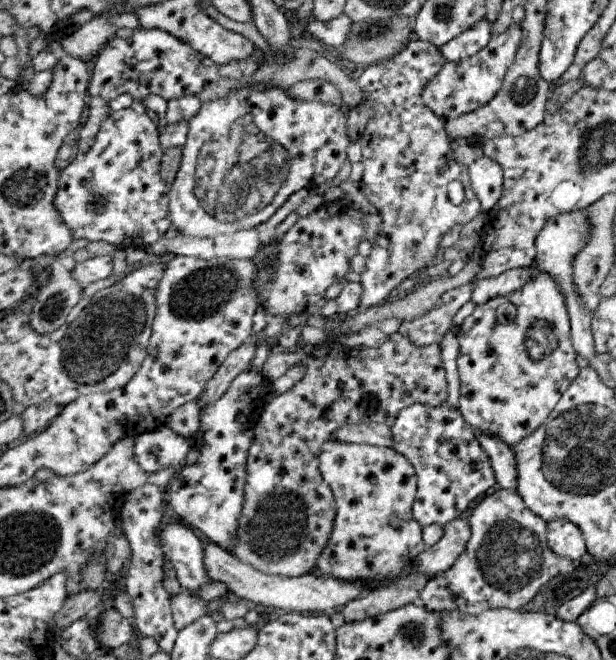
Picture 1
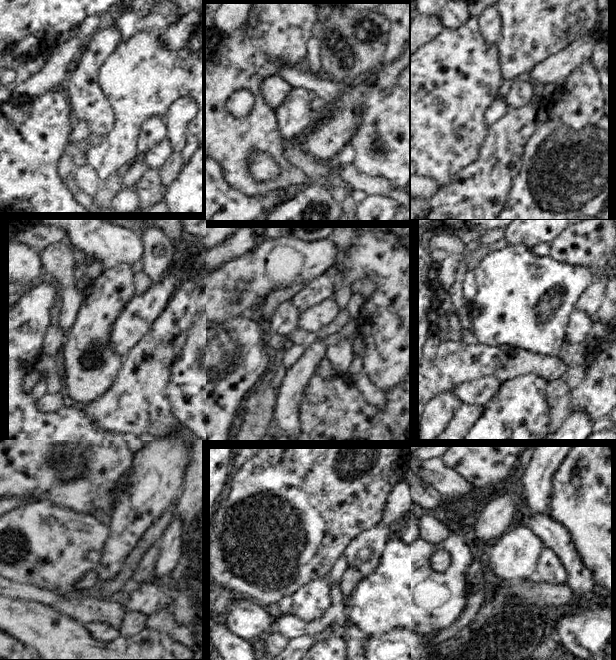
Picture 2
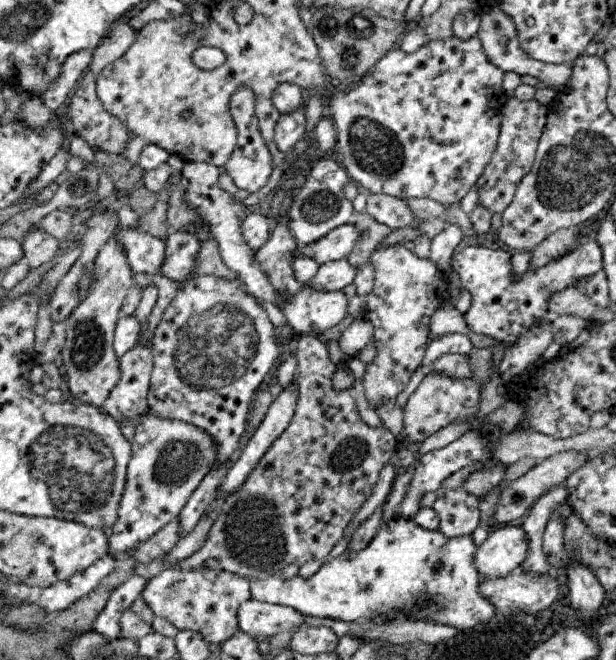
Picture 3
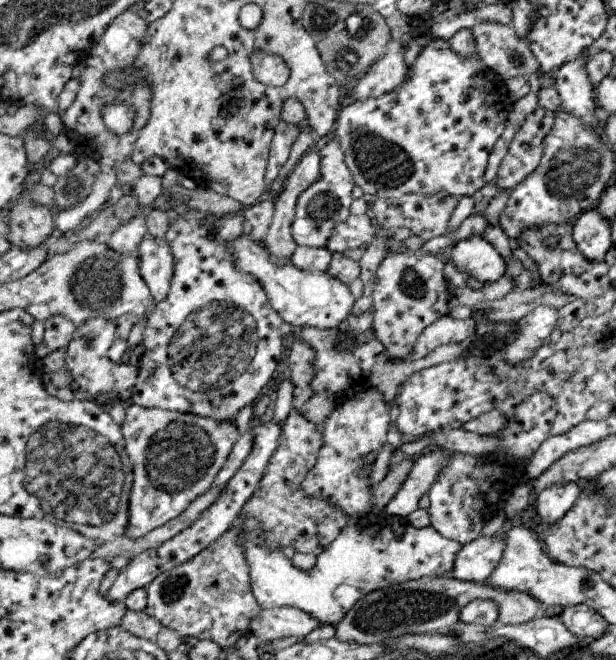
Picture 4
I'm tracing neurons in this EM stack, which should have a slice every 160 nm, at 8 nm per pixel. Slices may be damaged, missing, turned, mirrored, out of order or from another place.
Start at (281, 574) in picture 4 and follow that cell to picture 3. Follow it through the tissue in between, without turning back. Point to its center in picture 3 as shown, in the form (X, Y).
(414, 572)

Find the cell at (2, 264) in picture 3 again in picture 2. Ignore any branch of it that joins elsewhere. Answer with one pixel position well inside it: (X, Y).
(15, 262)

